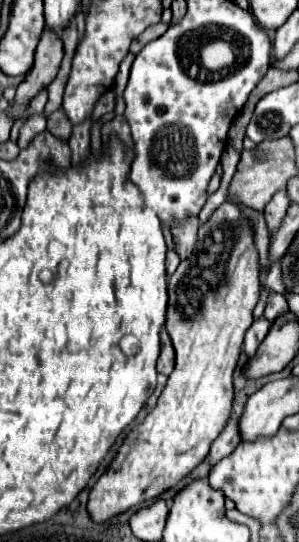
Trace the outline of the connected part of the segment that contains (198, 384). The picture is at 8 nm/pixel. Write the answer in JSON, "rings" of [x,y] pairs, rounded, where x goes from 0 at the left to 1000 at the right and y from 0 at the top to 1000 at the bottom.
{"rings":[[[749,373],[716,387],[696,410],[669,413],[649,465],[622,480],[609,480],[589,502],[562,513],[555,609],[589,646],[589,675],[562,694],[562,705],[522,749],[495,760],[482,779],[468,779],[421,801],[361,867],[308,897],[294,945],[321,963],[355,963],[375,952],[441,937],[448,930],[488,926],[488,919],[535,915],[562,900],[589,897],[696,841],[709,812],[722,812],[736,793],[756,786],[776,756],[776,686],[803,661],[816,616],[829,601],[843,601],[843,572],[863,557],[863,546],[870,483],[849,450],[843,410],[803,391],[789,376]]]}

